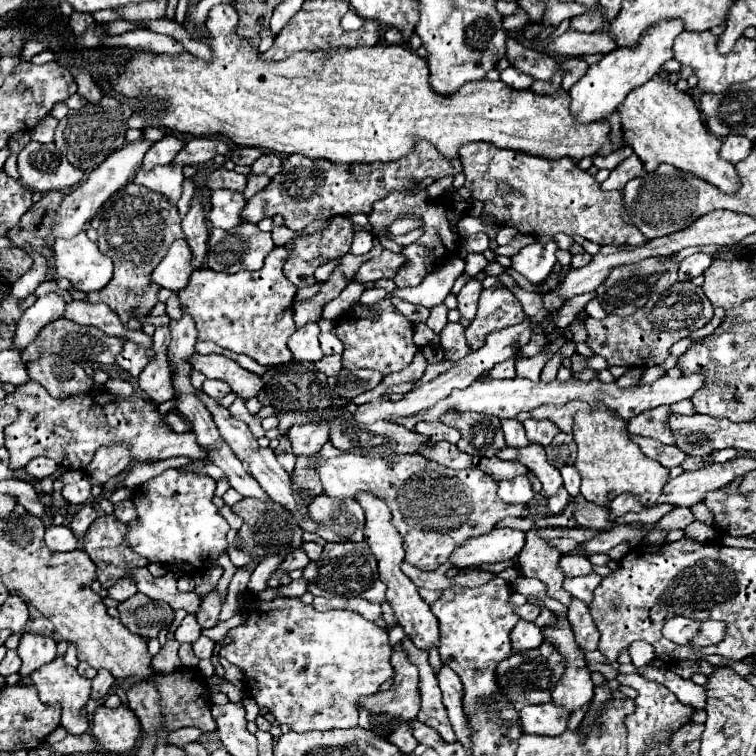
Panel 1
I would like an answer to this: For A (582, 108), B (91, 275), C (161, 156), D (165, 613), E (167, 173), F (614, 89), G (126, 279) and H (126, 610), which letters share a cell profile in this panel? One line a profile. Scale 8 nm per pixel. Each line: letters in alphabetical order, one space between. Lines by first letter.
A F
B
C
D H
E
G

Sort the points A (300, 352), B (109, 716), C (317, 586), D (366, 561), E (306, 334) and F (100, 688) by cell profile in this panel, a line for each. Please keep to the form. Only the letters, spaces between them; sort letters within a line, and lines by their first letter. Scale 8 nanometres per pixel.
A E
B
C D
F

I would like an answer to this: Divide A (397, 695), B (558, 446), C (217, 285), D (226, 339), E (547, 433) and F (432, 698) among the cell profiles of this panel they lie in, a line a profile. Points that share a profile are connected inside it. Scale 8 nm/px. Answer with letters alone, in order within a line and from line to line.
A
B
C D
E
F

